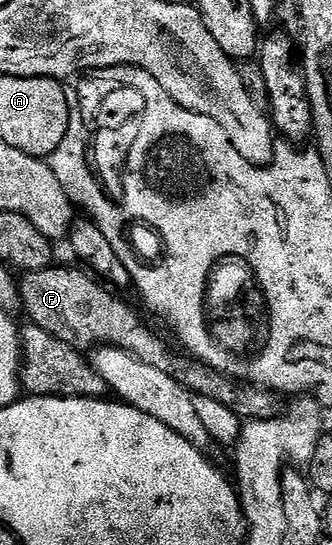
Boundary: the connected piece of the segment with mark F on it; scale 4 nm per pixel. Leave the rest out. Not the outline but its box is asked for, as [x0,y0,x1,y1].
[19,266,277,421]

